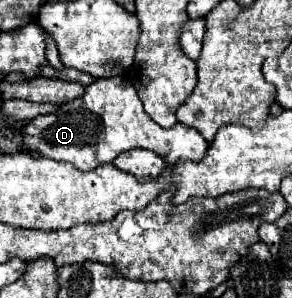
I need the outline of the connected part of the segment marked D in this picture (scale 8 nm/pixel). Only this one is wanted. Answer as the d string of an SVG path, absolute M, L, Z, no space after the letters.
M121 76L95 80L93 84L89 84L85 88L85 94L81 98L77 98L73 102L67 102L67 104L61 104L57 108L57 112L37 116L29 124L25 124L21 128L21 136L23 136L23 150L27 154L35 154L35 156L39 154L43 158L71 162L79 170L91 170L91 168L97 168L103 162L113 162L121 152L131 150L131 148L153 150L165 160L165 164L175 164L175 160L195 162L195 160L201 160L205 156L205 150L207 150L207 144L209 144L193 128L185 128L183 124L175 124L173 128L163 128L155 120L151 120L151 116L147 116L147 112L143 110L143 102L141 102L137 90L133 88L133 84L125 78L121 78Z

